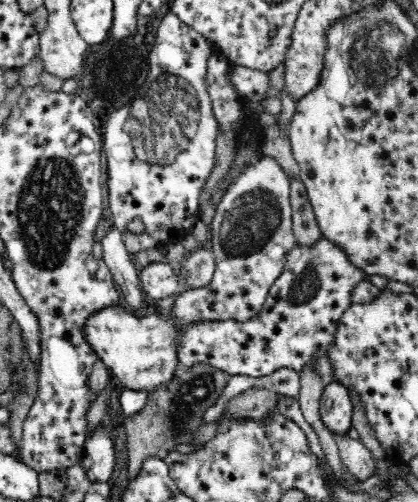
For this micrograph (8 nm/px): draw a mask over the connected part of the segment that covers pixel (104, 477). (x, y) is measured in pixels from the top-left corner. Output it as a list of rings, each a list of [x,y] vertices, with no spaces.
[[[103,424],[84,442],[81,462],[92,484],[108,483],[111,479],[115,467],[113,446],[113,441],[104,431]]]

